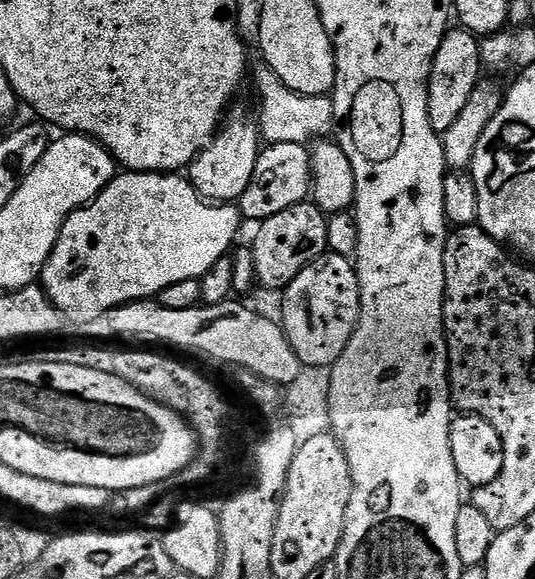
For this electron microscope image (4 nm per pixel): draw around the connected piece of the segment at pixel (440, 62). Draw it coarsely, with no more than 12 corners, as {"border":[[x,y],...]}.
{"border":[[454,26],[430,71],[443,134],[484,76],[479,37]]}

